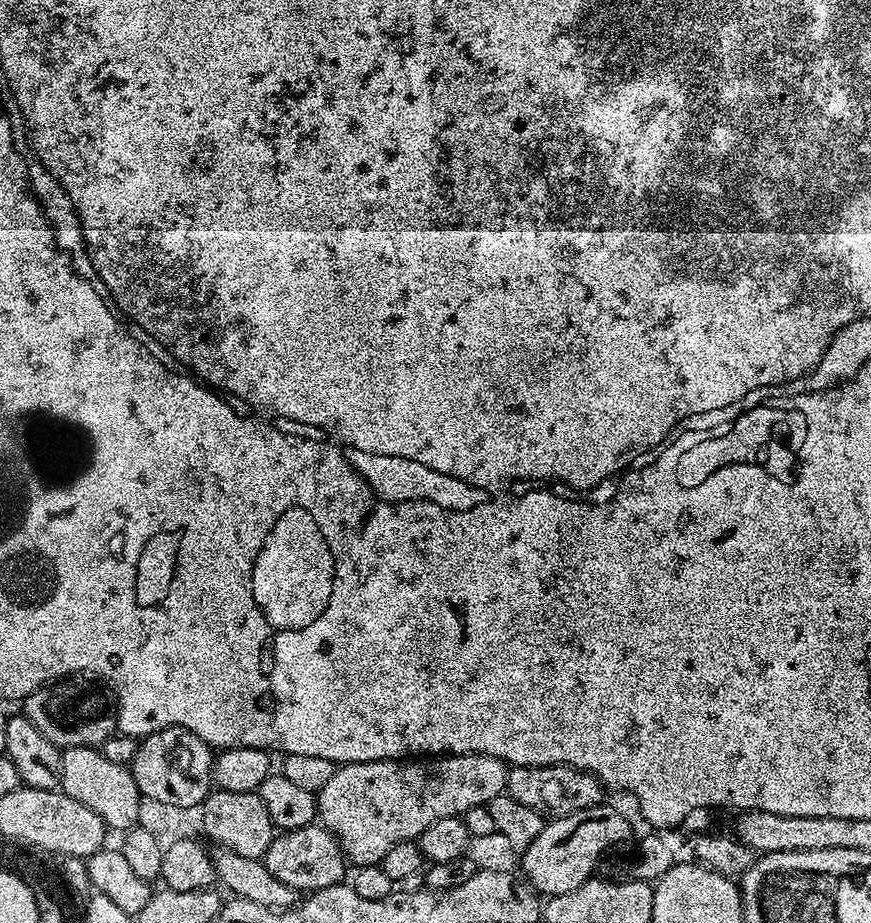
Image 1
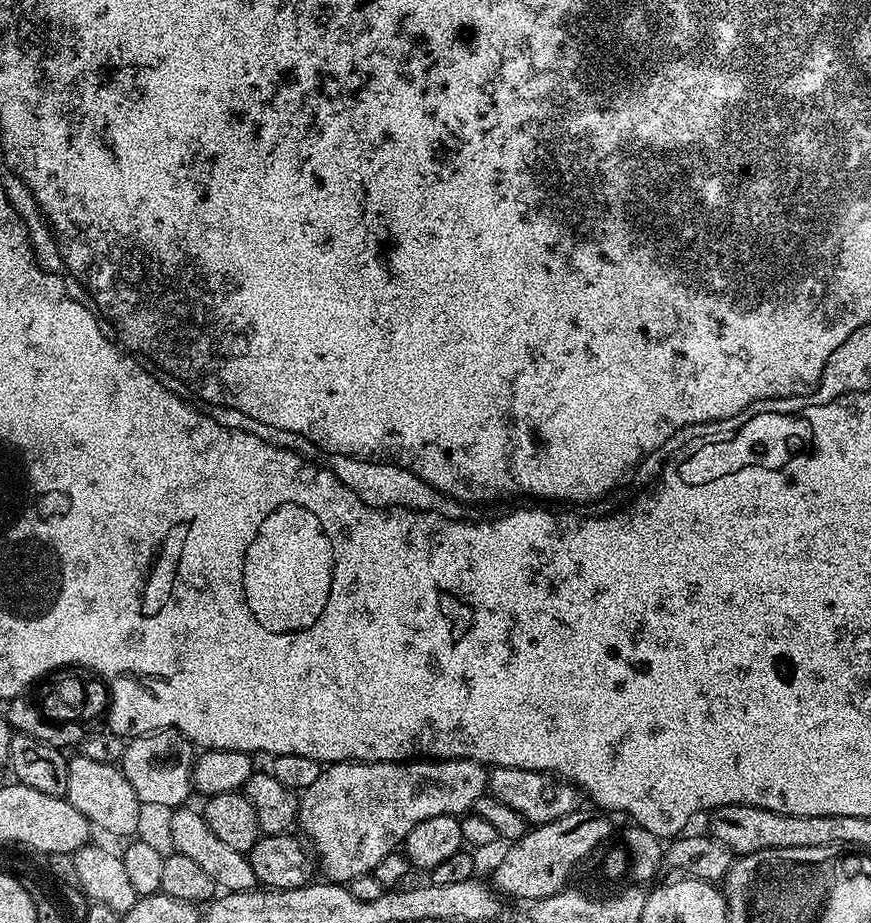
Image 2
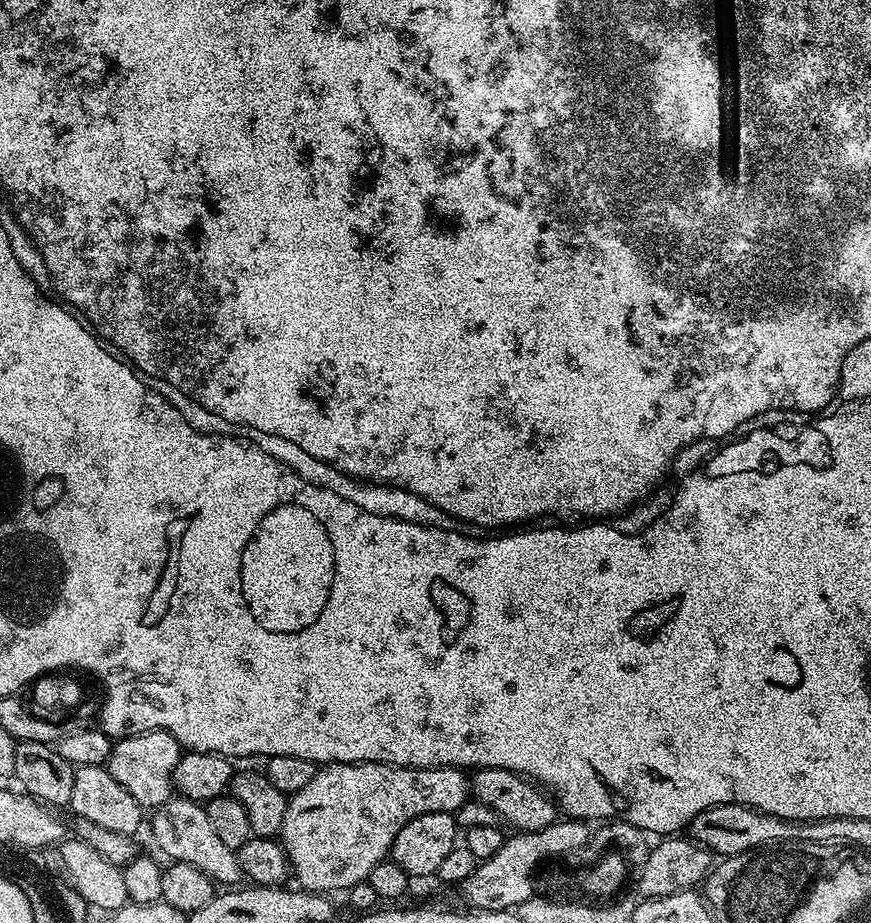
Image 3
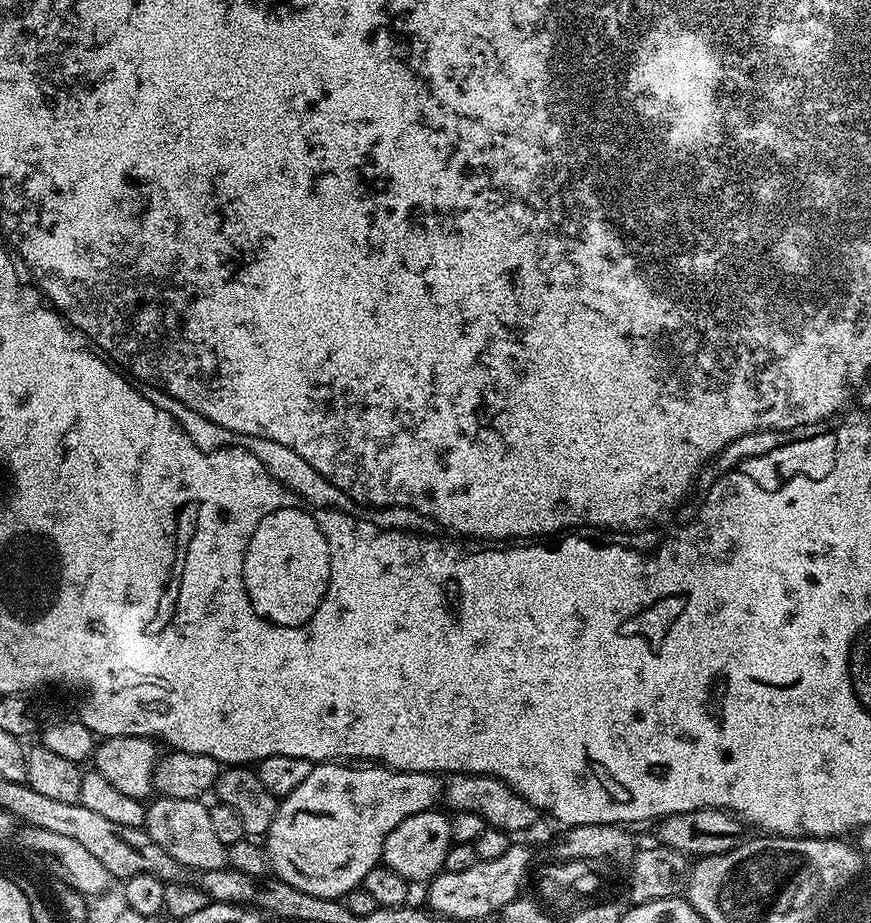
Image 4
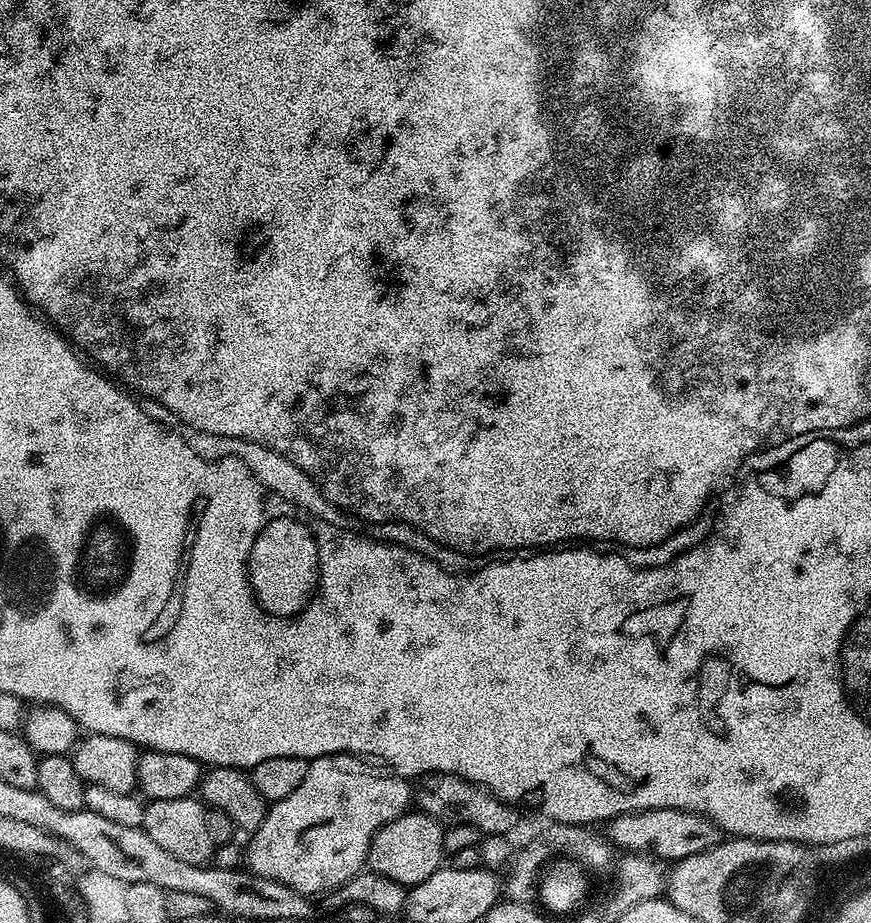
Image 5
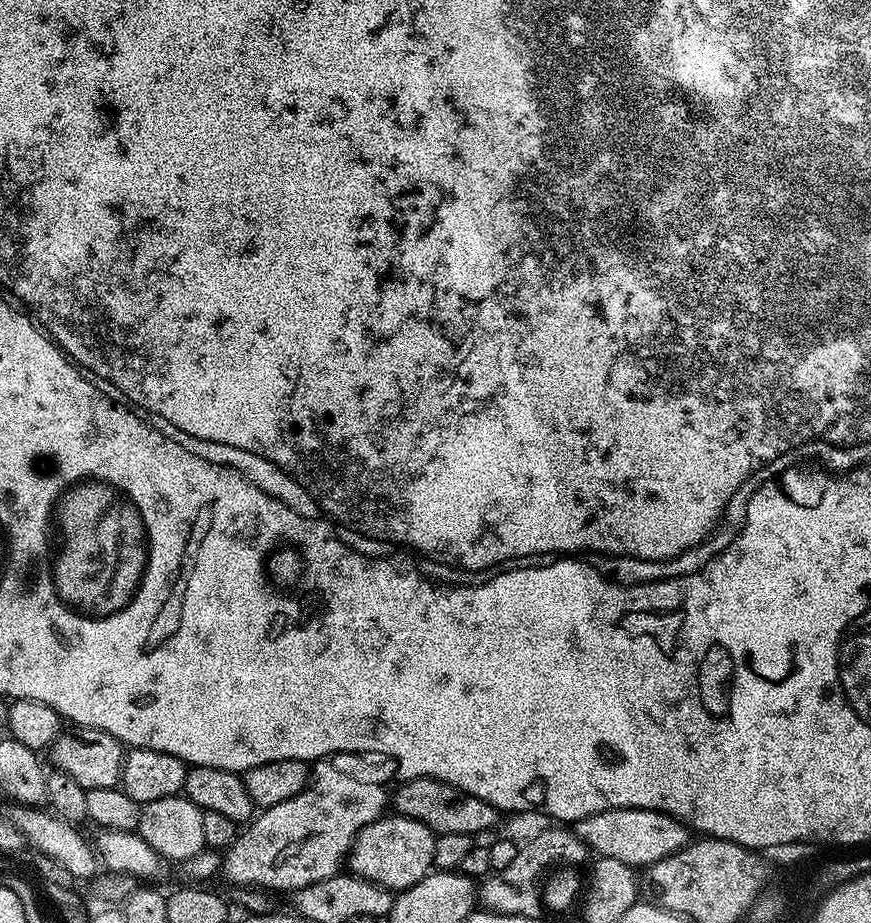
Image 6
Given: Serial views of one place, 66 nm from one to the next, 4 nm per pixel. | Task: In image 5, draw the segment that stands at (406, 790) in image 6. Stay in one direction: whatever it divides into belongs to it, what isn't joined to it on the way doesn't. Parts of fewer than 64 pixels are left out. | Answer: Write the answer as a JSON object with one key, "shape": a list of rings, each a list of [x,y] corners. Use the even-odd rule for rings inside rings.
{"shape":[[[442,772],[429,775],[421,784],[424,785],[415,793],[415,803],[418,805],[419,811],[425,812],[439,824],[478,826],[478,830],[484,836],[507,836],[515,833],[517,809],[513,805],[507,804],[505,800],[499,800],[493,792],[479,788],[474,782]]]}

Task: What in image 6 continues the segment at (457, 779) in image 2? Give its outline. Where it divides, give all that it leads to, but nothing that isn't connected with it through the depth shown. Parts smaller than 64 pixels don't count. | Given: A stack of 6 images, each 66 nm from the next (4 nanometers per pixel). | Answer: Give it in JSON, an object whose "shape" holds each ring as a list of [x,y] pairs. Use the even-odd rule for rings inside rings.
{"shape":[[[327,759],[317,760],[311,765],[308,785],[301,792],[294,794],[294,798],[286,798],[286,802],[278,802],[278,806],[263,809],[237,835],[233,844],[223,849],[222,876],[241,889],[277,888],[285,894],[291,894],[297,888],[305,888],[314,882],[322,882],[337,875],[345,867],[354,838],[367,824],[385,815],[387,808],[384,807],[387,804],[389,807],[389,789],[387,792],[380,784],[367,784],[366,781],[335,768]]]}

